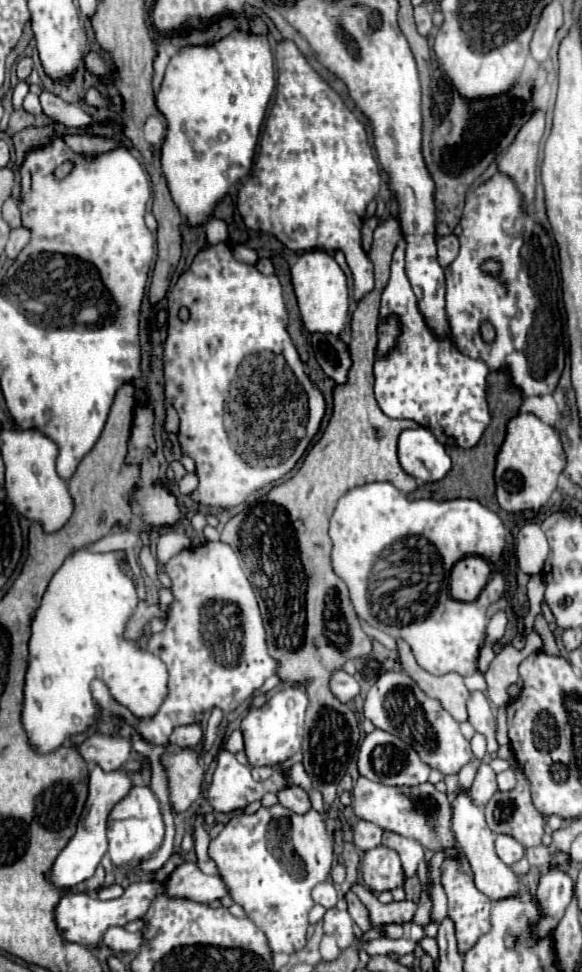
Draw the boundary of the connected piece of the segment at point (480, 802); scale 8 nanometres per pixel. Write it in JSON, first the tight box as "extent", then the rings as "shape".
{"extent":[469,762,497,806],"shape":[[[481,762],[475,782],[469,788],[469,796],[473,800],[475,806],[485,806],[489,802],[489,798],[497,792],[497,782],[495,782],[495,772],[491,770],[489,764]]]}

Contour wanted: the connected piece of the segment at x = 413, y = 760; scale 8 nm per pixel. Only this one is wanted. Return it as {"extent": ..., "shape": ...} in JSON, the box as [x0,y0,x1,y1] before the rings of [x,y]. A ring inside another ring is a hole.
{"extent":[357,730,429,786],"shape":[[[373,730],[371,734],[365,736],[365,740],[361,742],[359,748],[359,758],[357,758],[357,768],[359,774],[371,782],[381,782],[387,786],[419,786],[429,778],[429,766],[425,766],[425,762],[421,762],[421,758],[417,756],[417,752],[401,742],[397,736],[383,732],[383,730]],[[375,748],[383,748],[381,756],[373,756]]]}

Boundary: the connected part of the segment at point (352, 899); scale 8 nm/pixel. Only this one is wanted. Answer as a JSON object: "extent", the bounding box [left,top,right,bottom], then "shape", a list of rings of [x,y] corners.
{"extent":[345,892,371,932],"shape":[[[347,892],[347,894],[345,894],[345,900],[347,900],[347,906],[349,906],[349,914],[355,916],[355,918],[359,918],[359,926],[367,932],[369,926],[371,926],[371,920],[369,920],[369,912],[367,912],[367,908],[361,904],[361,900],[359,900],[353,892]]]}

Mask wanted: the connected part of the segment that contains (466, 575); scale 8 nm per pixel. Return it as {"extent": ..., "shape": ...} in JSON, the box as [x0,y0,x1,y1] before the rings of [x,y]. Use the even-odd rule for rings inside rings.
{"extent":[449,556,491,602],"shape":[[[465,556],[451,570],[449,592],[455,600],[473,602],[491,578],[491,564],[481,556]]]}

